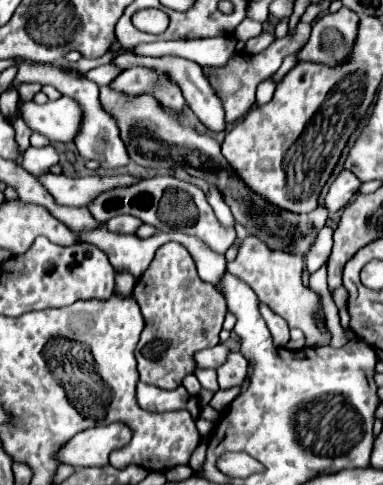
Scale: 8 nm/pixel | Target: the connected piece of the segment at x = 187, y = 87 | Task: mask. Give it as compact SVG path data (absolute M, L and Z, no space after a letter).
M124 53L116 56L112 62L113 65L125 70L131 67L142 66L146 68L162 68L164 72L168 72L168 76L172 76L172 80L178 84L178 88L182 90L188 106L192 108L192 112L198 116L198 120L212 132L220 134L220 132L226 132L226 120L224 120L224 106L220 104L220 98L216 96L216 92L212 92L212 86L208 84L208 78L204 76L202 68L192 62L192 60L184 60L184 58L176 58L176 56L162 56L162 57L148 57L140 56L140 58L134 58L130 54Z

